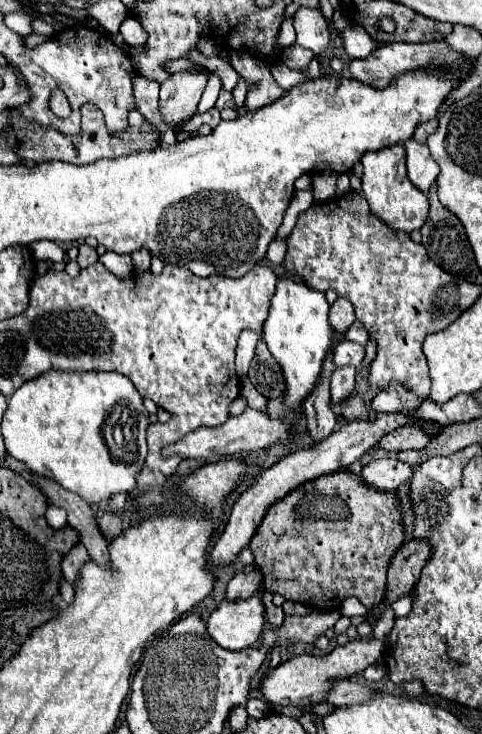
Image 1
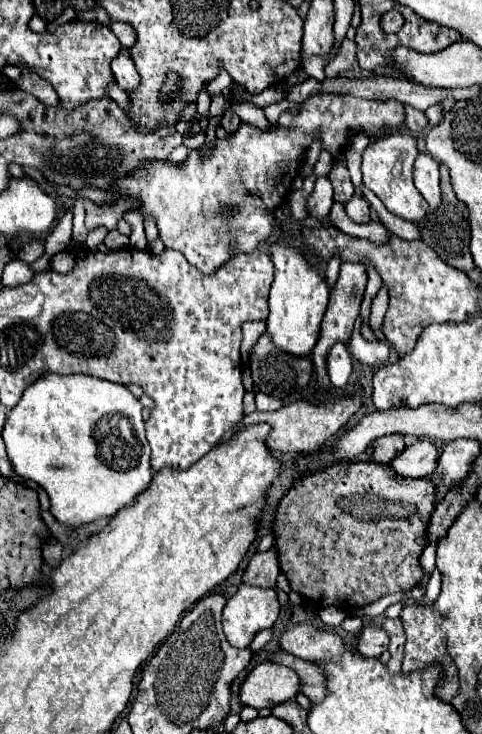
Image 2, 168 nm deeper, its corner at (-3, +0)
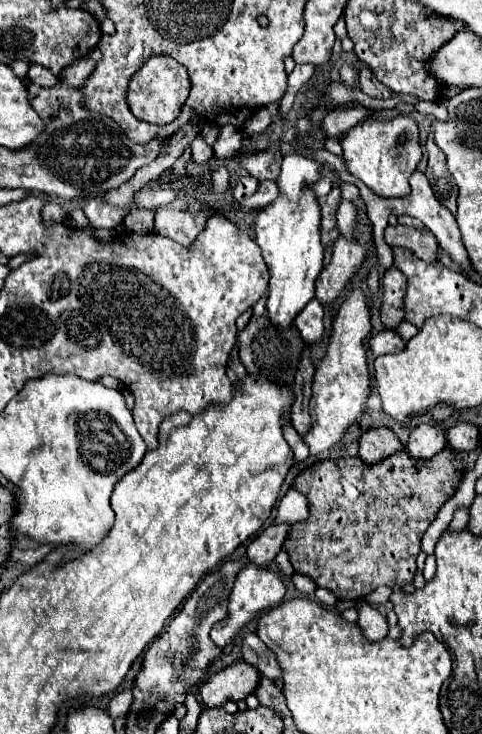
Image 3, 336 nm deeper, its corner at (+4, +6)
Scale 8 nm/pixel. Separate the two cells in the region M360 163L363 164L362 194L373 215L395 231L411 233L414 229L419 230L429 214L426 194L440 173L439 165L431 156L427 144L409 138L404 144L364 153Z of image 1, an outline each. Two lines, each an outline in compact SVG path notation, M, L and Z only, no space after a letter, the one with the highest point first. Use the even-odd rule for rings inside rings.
M409 138L404 143L404 148L406 150L406 171L409 181L423 194L427 194L440 173L439 165L431 156L426 143L420 143Z
M404 144L368 151L361 157L360 163L363 164L362 194L373 215L395 231L411 233L414 229L419 230L427 220L430 205L426 194L409 181Z

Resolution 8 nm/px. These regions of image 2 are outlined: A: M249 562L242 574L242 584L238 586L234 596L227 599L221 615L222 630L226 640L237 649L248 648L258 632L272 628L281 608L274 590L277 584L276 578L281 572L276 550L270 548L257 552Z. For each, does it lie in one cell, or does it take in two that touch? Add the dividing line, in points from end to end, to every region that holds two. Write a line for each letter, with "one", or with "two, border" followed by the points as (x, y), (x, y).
A: two, border (242, 584), (247, 583), (254, 586), (273, 588)

